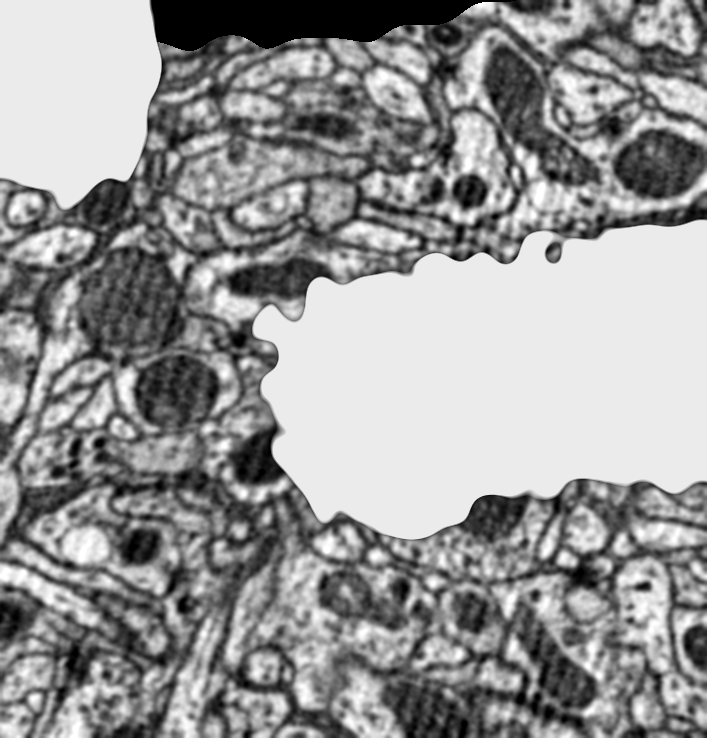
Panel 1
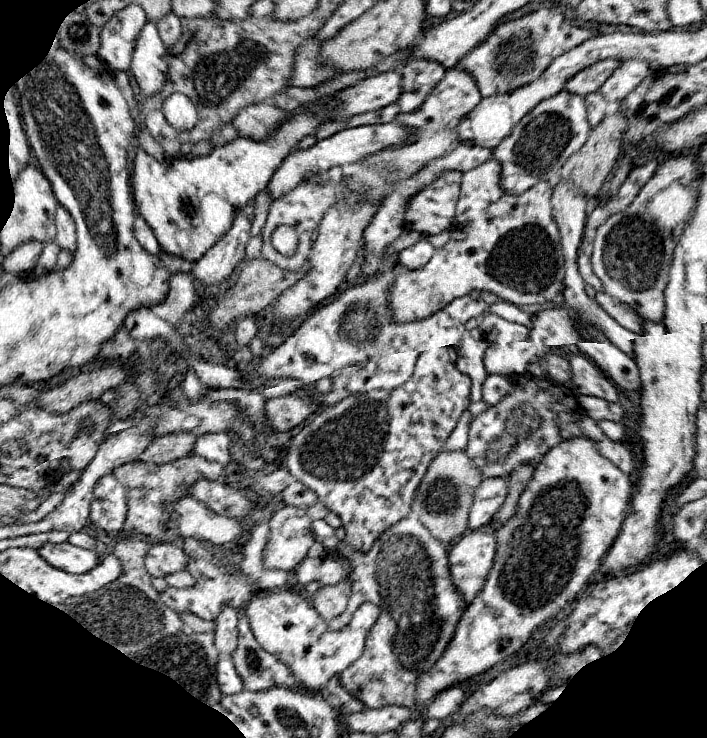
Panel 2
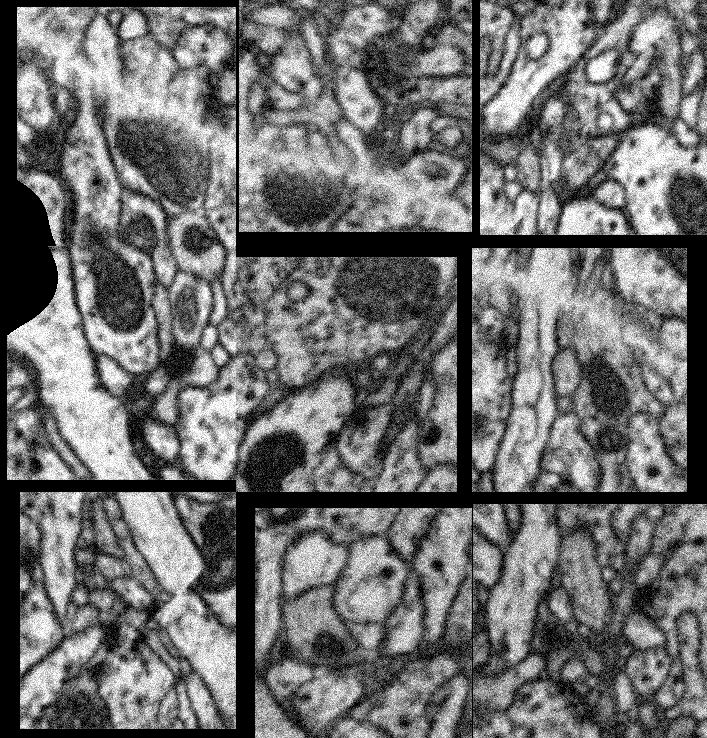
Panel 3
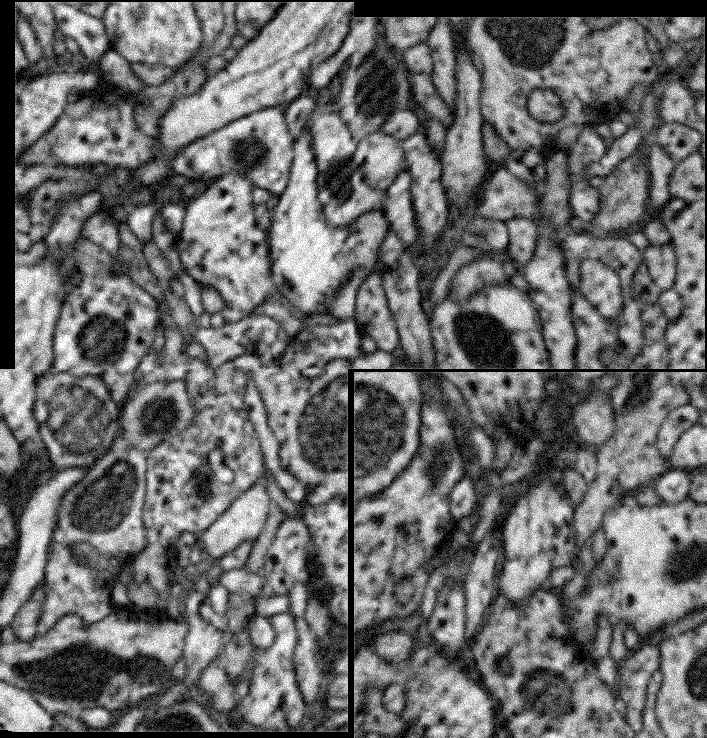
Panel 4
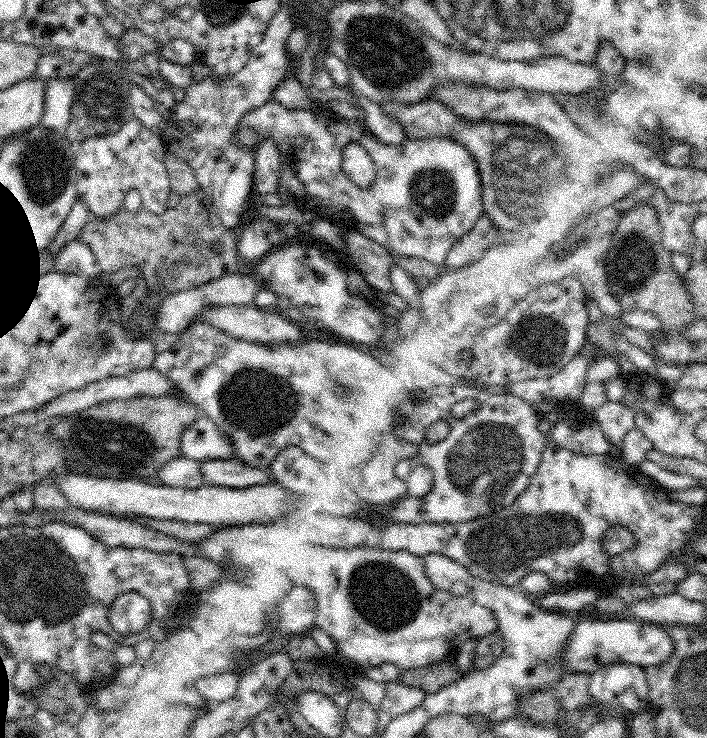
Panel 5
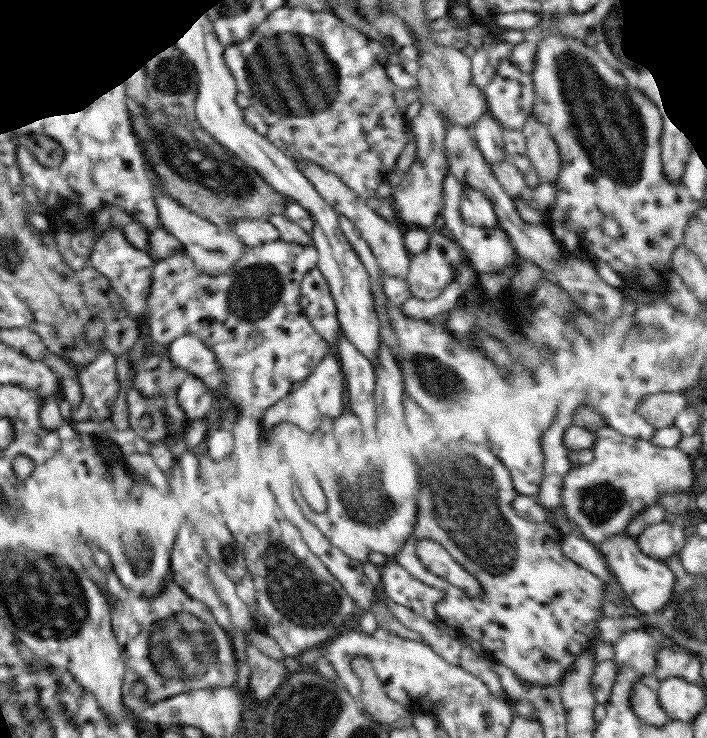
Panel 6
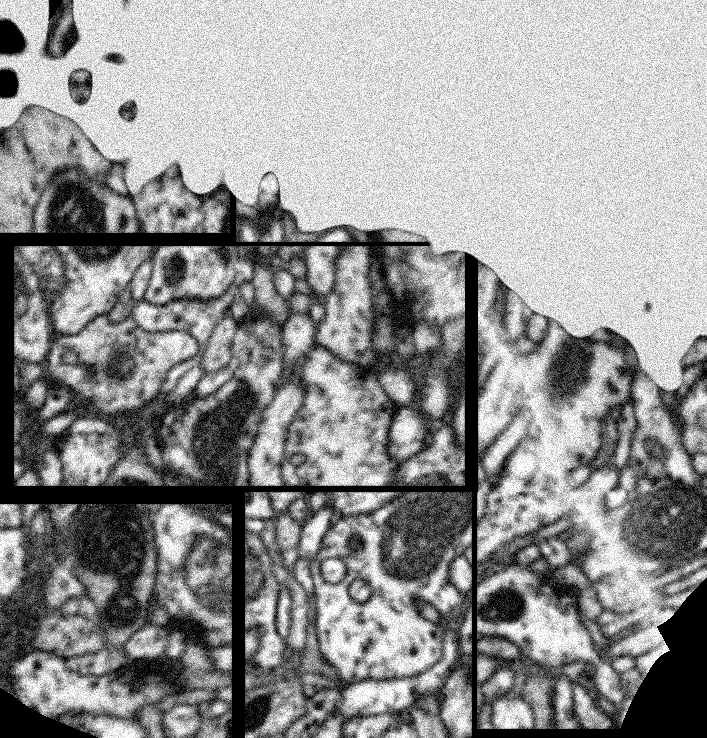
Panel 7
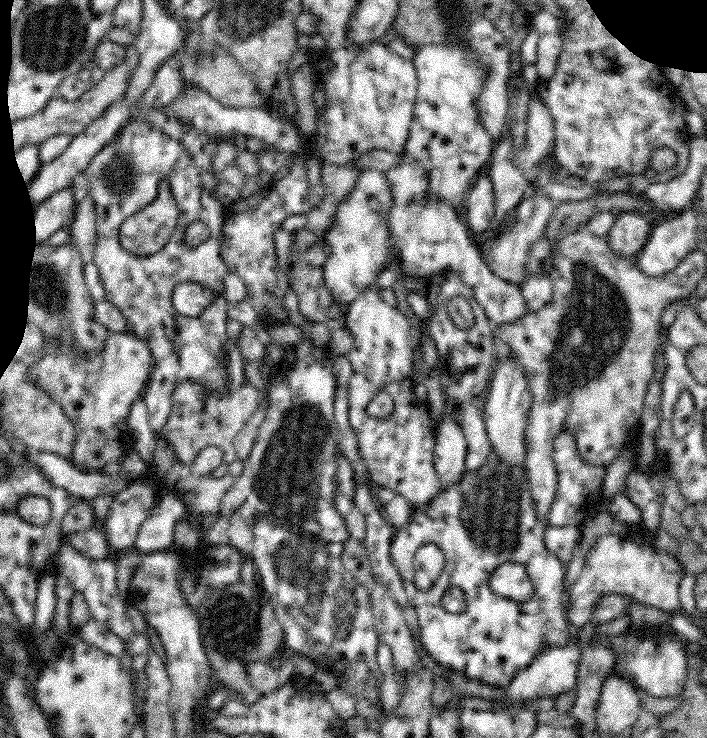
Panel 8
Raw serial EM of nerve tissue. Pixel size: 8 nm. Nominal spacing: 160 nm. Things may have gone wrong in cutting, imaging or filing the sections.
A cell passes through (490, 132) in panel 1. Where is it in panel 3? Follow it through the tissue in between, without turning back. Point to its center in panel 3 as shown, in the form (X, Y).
(557, 270)

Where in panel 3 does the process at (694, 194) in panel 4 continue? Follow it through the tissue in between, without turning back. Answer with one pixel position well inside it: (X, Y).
(637, 632)

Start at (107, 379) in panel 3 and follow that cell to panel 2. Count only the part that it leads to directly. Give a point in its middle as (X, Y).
(544, 410)

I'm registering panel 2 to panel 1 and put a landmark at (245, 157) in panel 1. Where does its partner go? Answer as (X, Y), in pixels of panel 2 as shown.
(321, 56)

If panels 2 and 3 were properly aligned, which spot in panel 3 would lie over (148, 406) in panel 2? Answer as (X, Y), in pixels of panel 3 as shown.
(540, 70)

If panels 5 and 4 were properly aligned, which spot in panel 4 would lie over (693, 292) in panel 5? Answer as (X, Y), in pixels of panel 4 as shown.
(142, 629)

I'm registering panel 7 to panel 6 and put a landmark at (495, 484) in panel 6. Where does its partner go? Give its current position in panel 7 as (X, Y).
(458, 535)

